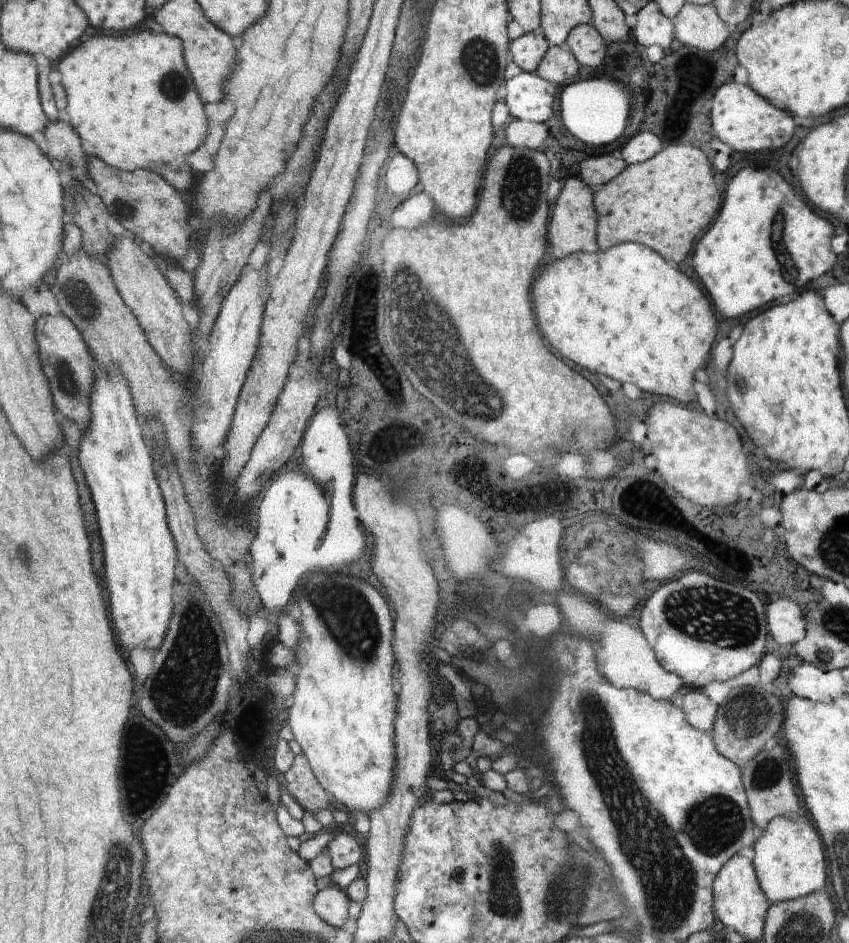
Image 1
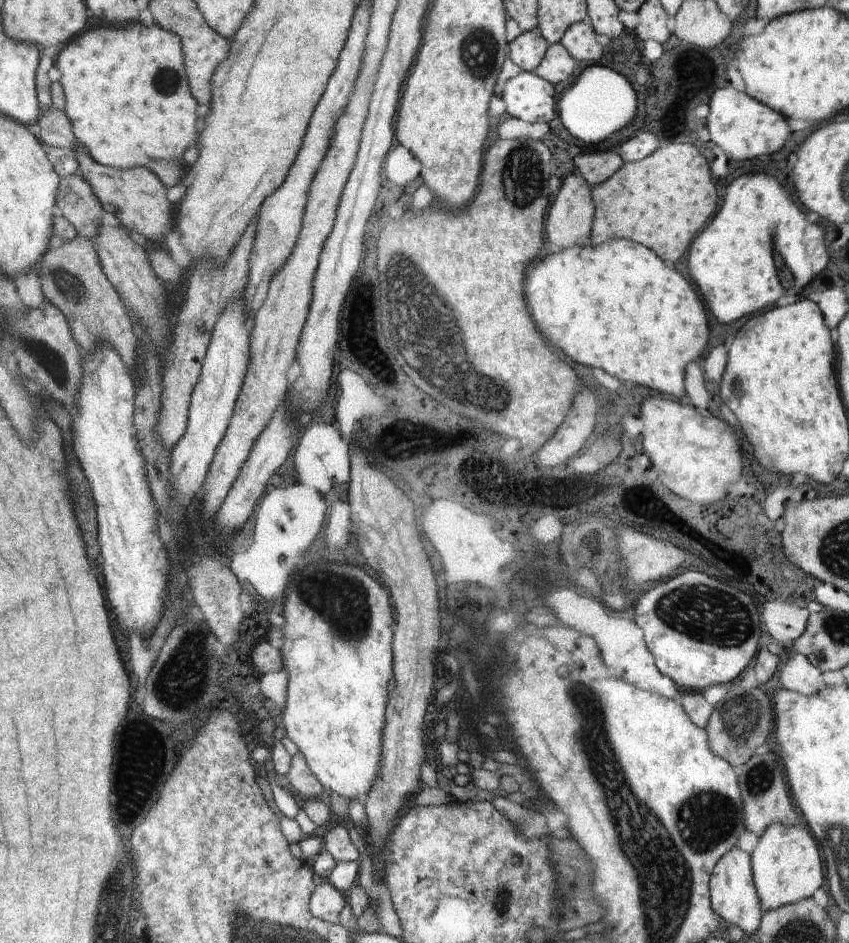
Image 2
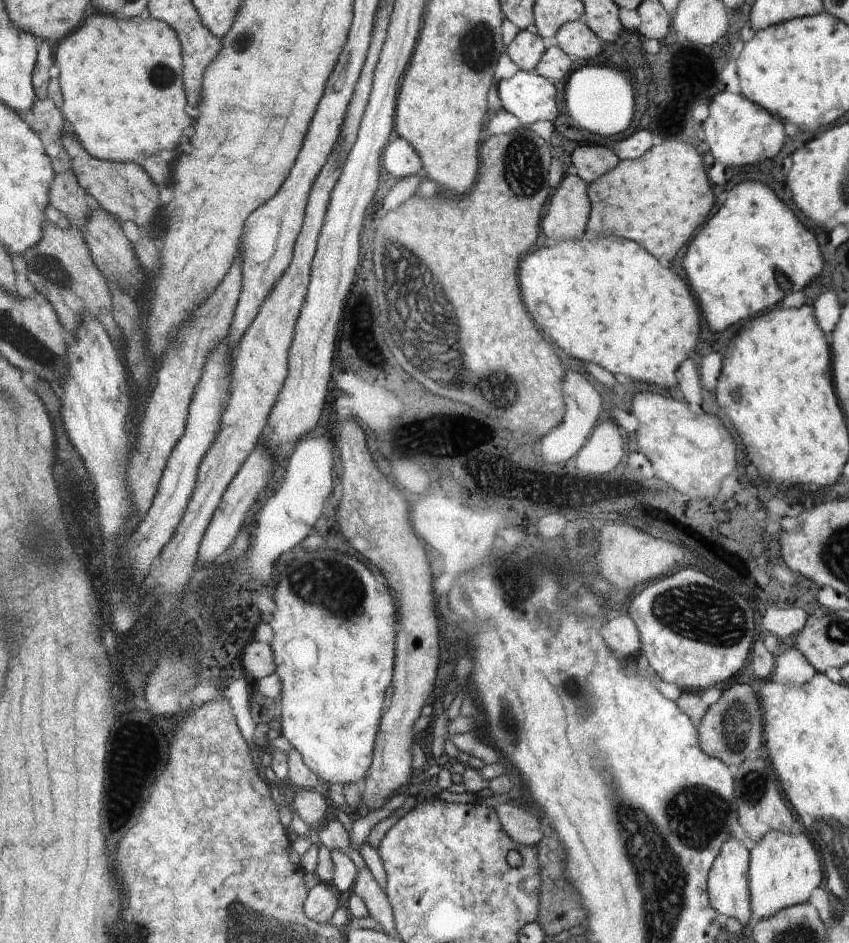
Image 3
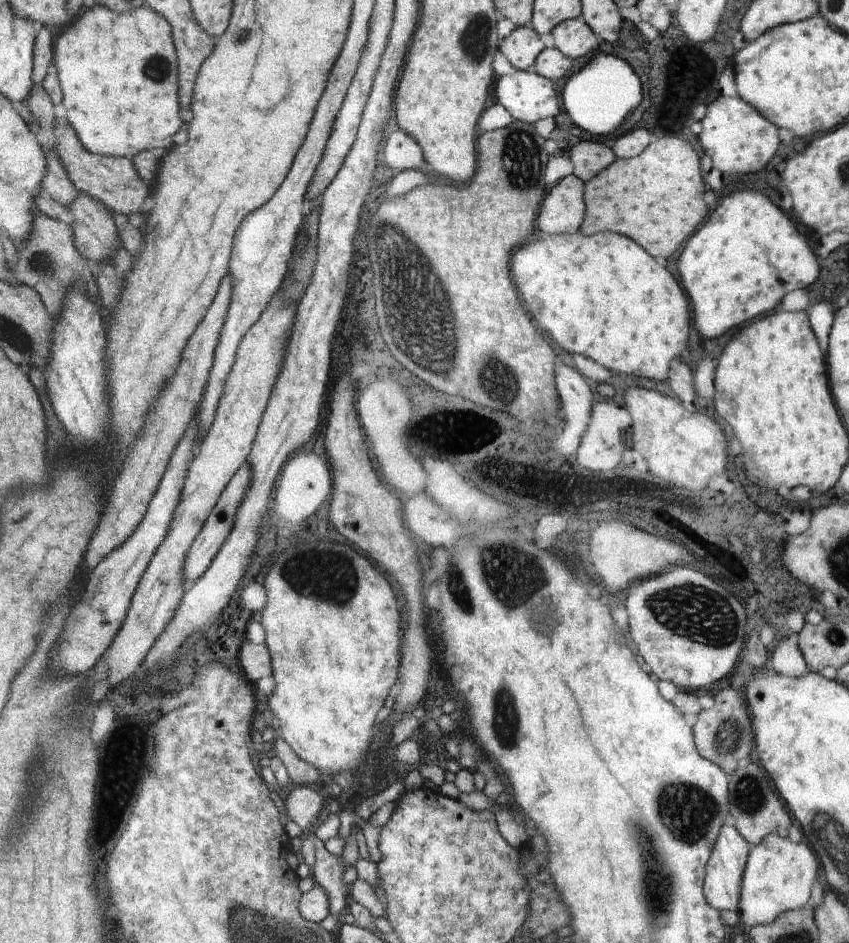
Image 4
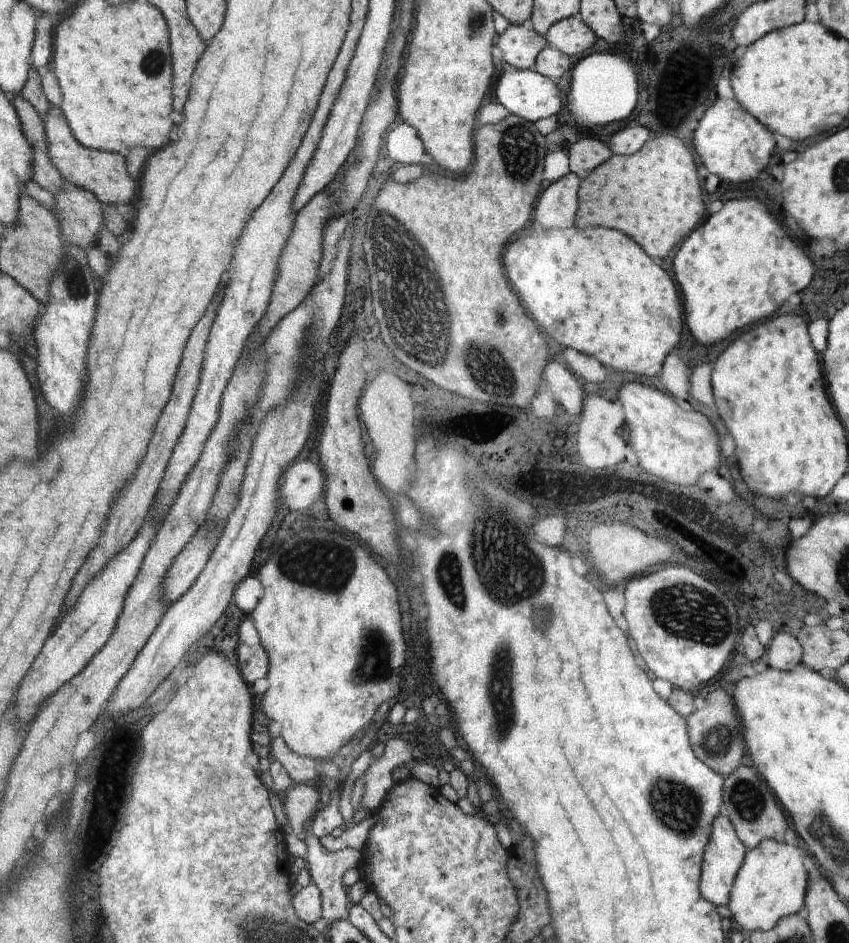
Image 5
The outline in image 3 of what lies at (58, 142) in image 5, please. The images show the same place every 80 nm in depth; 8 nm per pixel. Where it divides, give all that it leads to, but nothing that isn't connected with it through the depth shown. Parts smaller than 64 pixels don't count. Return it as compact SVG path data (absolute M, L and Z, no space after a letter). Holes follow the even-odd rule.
M68 124L64 126L58 141L61 142L68 154L68 160L76 180L92 198L92 202L96 202L107 213L114 215L121 223L130 220L138 226L146 227L146 224L152 220L152 216L156 214L156 210L160 208L158 190L154 188L154 180L150 178L148 172L142 165L135 162L117 163L97 159L88 153L82 146L80 138L71 132L69 127Z

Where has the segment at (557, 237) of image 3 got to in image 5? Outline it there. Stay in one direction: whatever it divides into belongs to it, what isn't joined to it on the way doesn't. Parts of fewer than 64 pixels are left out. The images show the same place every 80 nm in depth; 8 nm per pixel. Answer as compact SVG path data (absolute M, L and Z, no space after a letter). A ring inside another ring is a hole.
M570 171L545 188L534 207L536 224L544 229L570 228L578 210L580 183L580 177Z

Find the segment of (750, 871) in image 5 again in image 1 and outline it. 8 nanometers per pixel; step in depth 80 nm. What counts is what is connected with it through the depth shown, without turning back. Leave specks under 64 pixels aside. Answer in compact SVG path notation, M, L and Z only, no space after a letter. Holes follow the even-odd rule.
M774 817L753 844L756 858L752 862L762 893L770 904L795 900L820 893L826 887L826 860L823 842L812 821Z

